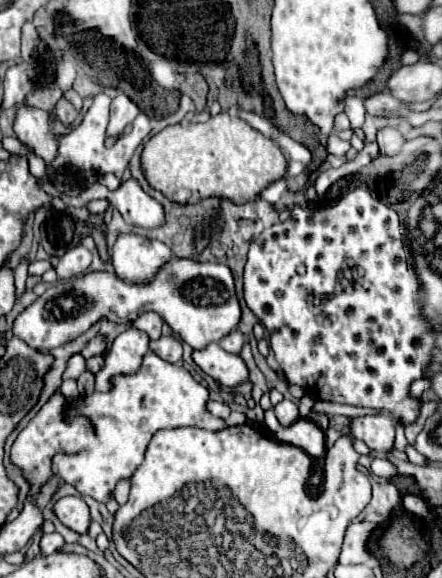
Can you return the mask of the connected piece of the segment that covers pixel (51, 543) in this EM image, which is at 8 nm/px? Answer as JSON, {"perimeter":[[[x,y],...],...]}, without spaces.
{"perimeter":[[[51,533],[51,535],[43,535],[41,537],[41,553],[39,555],[51,555],[55,551],[59,551],[63,547],[63,537],[59,533]]]}

